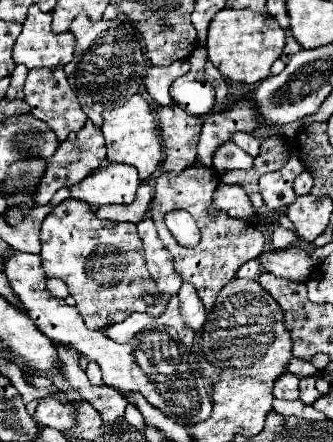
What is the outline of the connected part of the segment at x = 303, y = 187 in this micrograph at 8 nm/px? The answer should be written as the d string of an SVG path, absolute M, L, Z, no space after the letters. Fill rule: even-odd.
M304 171L300 177L296 177L294 191L296 191L296 195L308 195L310 189L312 189L312 175L308 171Z

